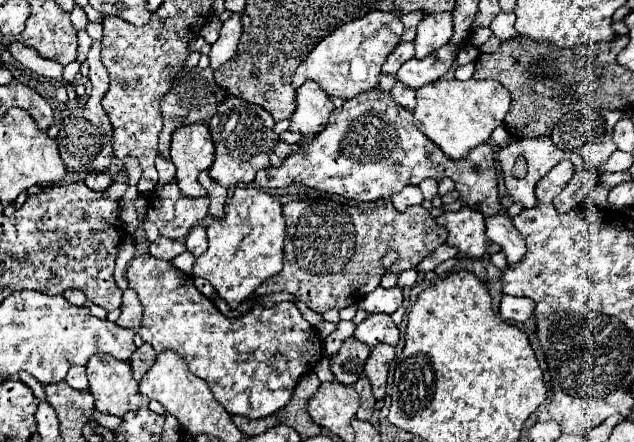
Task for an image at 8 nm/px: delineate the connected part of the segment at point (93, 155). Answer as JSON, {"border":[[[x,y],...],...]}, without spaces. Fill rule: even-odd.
{"border":[[[95,42],[93,48],[89,50],[87,62],[89,62],[91,94],[81,108],[73,110],[71,116],[67,116],[61,122],[61,130],[59,130],[59,136],[55,138],[55,142],[59,146],[61,160],[65,162],[67,168],[75,168],[81,172],[101,172],[101,170],[109,168],[109,164],[113,160],[113,148],[111,148],[111,124],[107,120],[107,114],[101,108],[101,98],[109,88],[109,76],[105,72],[105,66],[101,64],[101,44],[99,42]]]}

